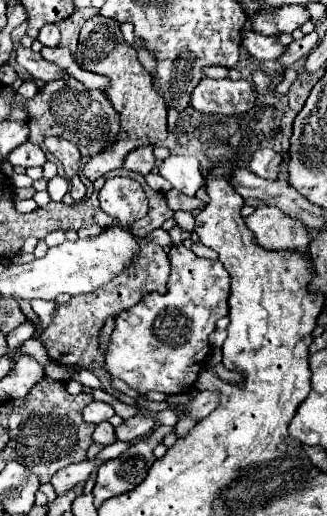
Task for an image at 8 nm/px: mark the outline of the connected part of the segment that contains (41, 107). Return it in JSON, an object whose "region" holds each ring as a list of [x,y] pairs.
{"region":[[[58,79],[48,81],[42,91],[38,91],[36,97],[26,99],[24,107],[28,109],[28,127],[30,127],[30,143],[40,145],[45,150],[44,139],[50,135],[64,137],[72,143],[88,150],[96,143],[96,147],[110,147],[114,141],[118,141],[120,133],[120,115],[114,113],[114,107],[110,105],[108,97],[102,91],[90,91],[76,79]]]}

